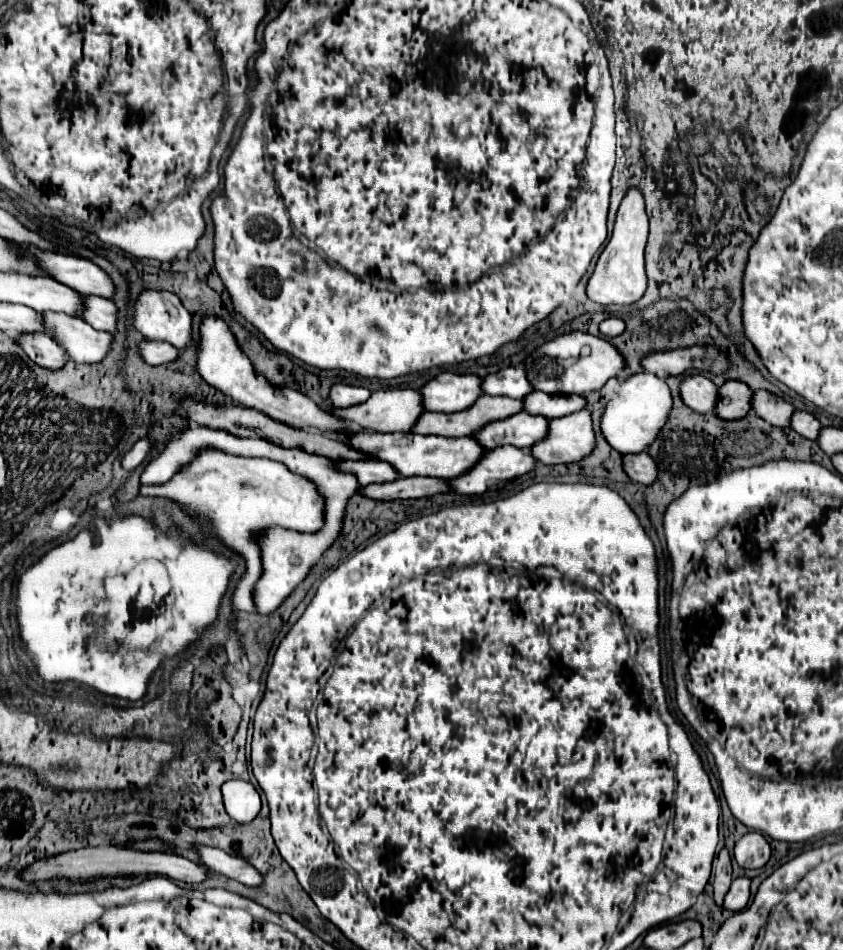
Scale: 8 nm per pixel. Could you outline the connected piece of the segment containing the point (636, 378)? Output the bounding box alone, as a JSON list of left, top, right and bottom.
[600,372,672,454]

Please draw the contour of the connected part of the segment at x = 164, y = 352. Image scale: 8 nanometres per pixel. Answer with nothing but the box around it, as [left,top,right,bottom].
[138,340,178,364]

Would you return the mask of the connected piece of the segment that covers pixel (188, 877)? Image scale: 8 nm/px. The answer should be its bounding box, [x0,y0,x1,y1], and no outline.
[22,846,208,884]

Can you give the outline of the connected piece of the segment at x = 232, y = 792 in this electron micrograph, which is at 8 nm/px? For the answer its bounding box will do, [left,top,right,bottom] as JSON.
[222,780,260,822]

